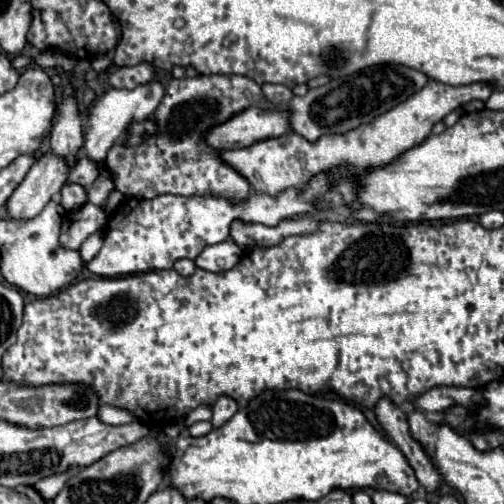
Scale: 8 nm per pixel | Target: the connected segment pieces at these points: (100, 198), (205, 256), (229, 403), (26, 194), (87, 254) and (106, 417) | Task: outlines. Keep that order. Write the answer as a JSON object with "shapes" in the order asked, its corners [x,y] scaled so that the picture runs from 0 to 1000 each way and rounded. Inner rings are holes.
{"shapes":[[[[198,353],[198,361],[187,361],[183,373],[175,377],[175,401],[202,409],[222,373],[226,373],[226,365],[218,361],[218,353]]],[[[448,476],[448,480],[405,492],[385,520],[401,536],[440,540],[440,536],[464,532],[472,524],[476,508],[480,508],[480,496],[464,484],[464,476]]],[[[437,786],[437,794],[429,794],[429,802],[421,806],[421,845],[437,849],[448,833],[456,833],[468,817],[472,817],[472,802],[468,794],[460,794],[456,786]]],[[[103,302],[87,306],[40,361],[40,369],[24,381],[12,401],[12,425],[24,437],[60,437],[83,421],[83,413],[99,401],[99,393],[119,381],[127,357],[135,349],[135,333],[127,317],[103,310]]],[[[187,460],[183,468],[175,468],[175,472],[167,476],[167,484],[159,488],[163,516],[167,516],[167,520],[183,516],[183,508],[190,508],[190,500],[198,496],[198,484],[202,484],[202,464],[198,464],[198,460]]],[[[198,806],[194,810],[194,833],[214,841],[214,845],[238,845],[238,841],[258,841],[266,825],[258,817],[246,817],[242,810],[222,810],[222,806]]]]}

